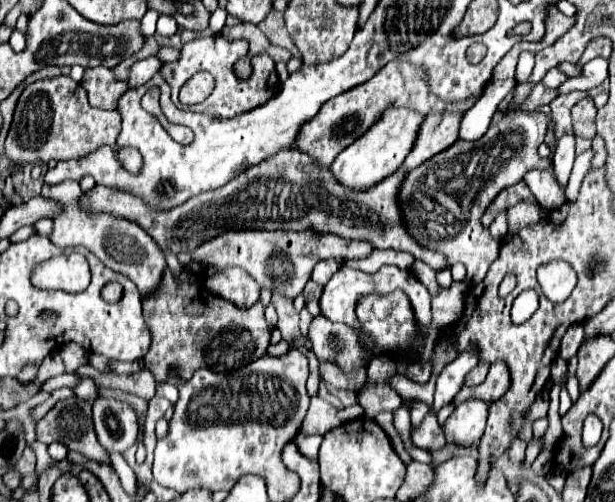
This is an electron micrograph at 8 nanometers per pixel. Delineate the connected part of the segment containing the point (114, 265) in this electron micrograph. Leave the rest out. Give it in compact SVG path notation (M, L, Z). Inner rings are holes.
M66 180L56 186L42 186L40 196L50 198L62 206L62 210L52 218L52 234L48 236L52 244L60 248L68 246L86 246L100 262L104 262L110 270L128 276L140 290L142 296L148 296L162 280L162 272L166 268L166 260L162 250L154 246L152 238L134 222L126 222L126 218L114 218L112 214L94 214L94 210L82 210L78 206L78 198L82 198L82 188L74 180Z

